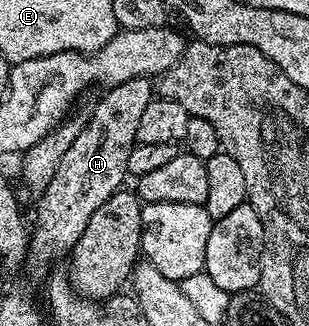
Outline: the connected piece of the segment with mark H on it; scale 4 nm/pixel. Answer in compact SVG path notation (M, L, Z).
M131 78L126 80L126 84L107 87L104 94L96 102L96 107L92 110L92 115L87 115L82 132L78 132L78 137L74 139L74 144L70 144L66 156L62 156L62 164L58 164L54 177L50 179L50 184L38 196L40 202L36 206L36 227L33 225L30 230L30 254L40 262L52 262L60 253L71 252L78 244L78 236L86 232L86 224L90 224L90 216L110 200L116 191L125 185L124 178L129 177L126 168L126 160L130 160L130 152L137 149L138 143L136 133L138 123L142 121L142 115L146 113L146 108L154 101L154 82L150 78Z

